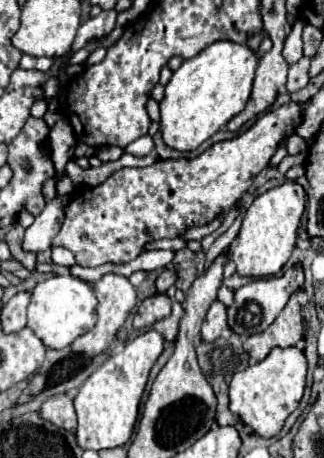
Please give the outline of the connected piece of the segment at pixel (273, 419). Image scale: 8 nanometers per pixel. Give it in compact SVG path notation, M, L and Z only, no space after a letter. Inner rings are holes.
M276 348L270 354L242 372L236 372L230 380L230 410L258 436L272 438L282 430L284 420L296 410L306 386L306 358L298 348Z

